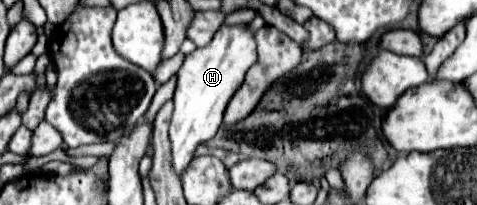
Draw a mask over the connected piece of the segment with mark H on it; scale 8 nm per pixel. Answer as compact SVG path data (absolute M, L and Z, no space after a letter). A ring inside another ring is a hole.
M245 24L221 26L209 46L197 48L189 56L185 56L183 66L177 72L177 88L173 96L175 110L169 128L171 162L177 176L181 176L187 170L189 162L195 158L197 146L201 146L217 134L227 102L237 92L245 78L245 72L255 64L255 60L257 52L253 32L249 32Z

